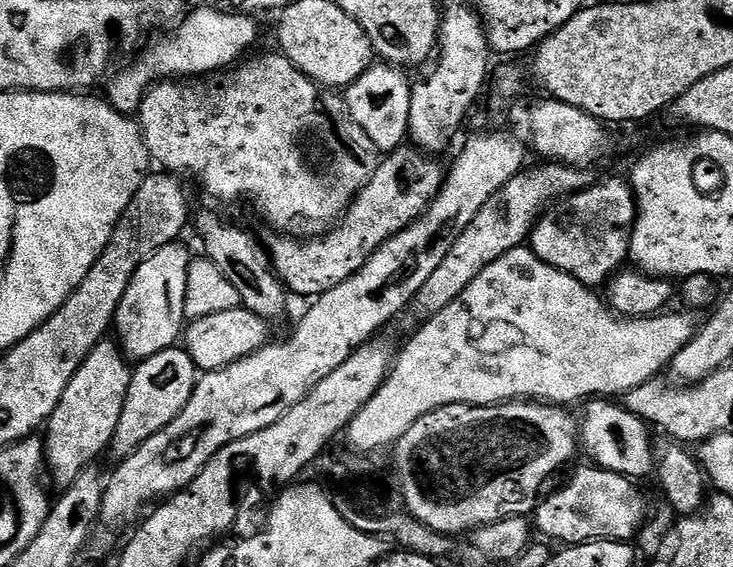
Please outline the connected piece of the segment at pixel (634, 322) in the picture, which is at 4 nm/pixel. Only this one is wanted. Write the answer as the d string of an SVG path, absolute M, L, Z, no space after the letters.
M521 246L502 254L502 258L490 262L446 310L434 314L434 318L415 329L400 357L397 360L395 357L384 384L349 421L346 429L349 442L360 454L387 449L395 445L418 418L451 404L488 408L492 404L507 404L509 400L526 400L573 406L589 398L620 398L647 380L657 379L663 373L660 371L671 365L678 350L691 342L698 331L698 320L692 317L695 315L691 311L618 318L617 313L592 292L595 291L578 282L578 278L542 262L531 247Z

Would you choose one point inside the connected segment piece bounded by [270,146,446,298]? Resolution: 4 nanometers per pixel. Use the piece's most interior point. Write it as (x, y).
(407, 181)

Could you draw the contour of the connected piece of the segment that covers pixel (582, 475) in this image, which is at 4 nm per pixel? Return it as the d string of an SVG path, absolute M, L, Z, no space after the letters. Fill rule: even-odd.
M587 466L580 468L568 484L564 484L553 496L539 501L534 513L534 528L549 541L561 540L564 546L588 544L591 540L623 540L632 542L646 523L644 496L637 485L622 474L607 472L604 468Z

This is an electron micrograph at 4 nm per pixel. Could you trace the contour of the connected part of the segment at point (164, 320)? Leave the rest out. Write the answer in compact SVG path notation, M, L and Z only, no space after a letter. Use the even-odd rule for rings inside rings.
M184 242L162 246L130 278L126 294L116 311L114 339L129 361L139 362L162 354L162 350L177 347L186 327L186 274L190 263L188 248Z

